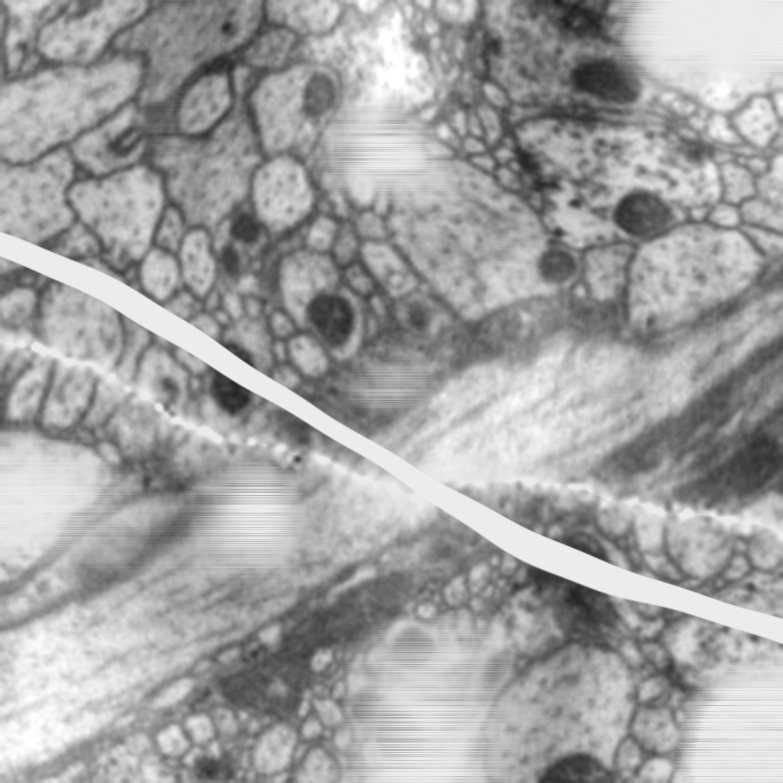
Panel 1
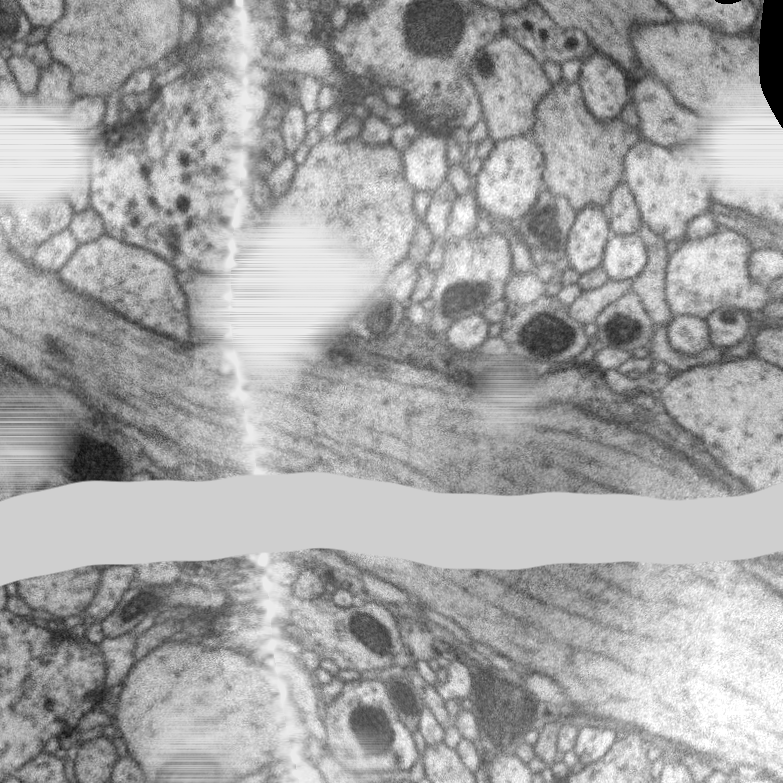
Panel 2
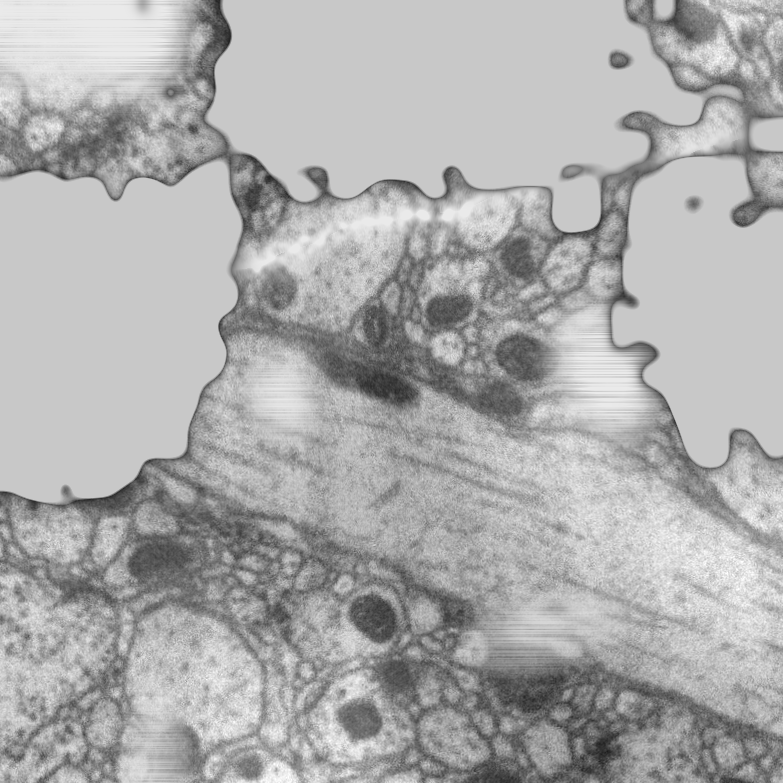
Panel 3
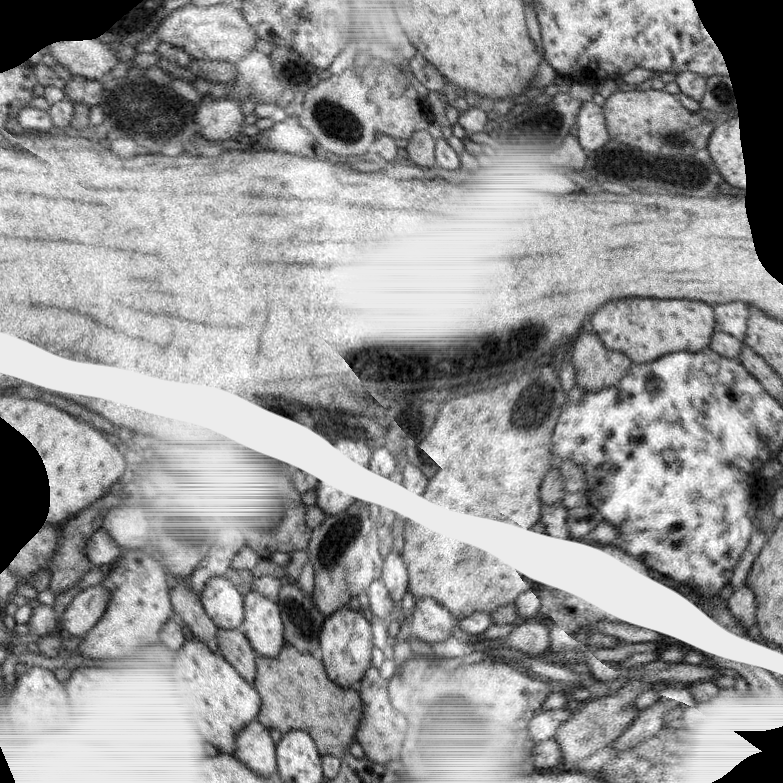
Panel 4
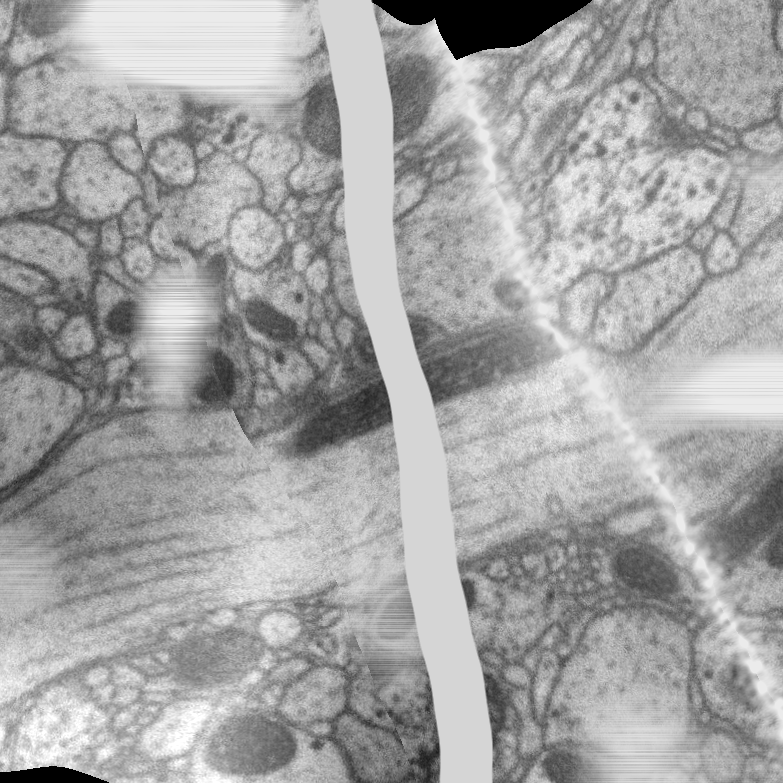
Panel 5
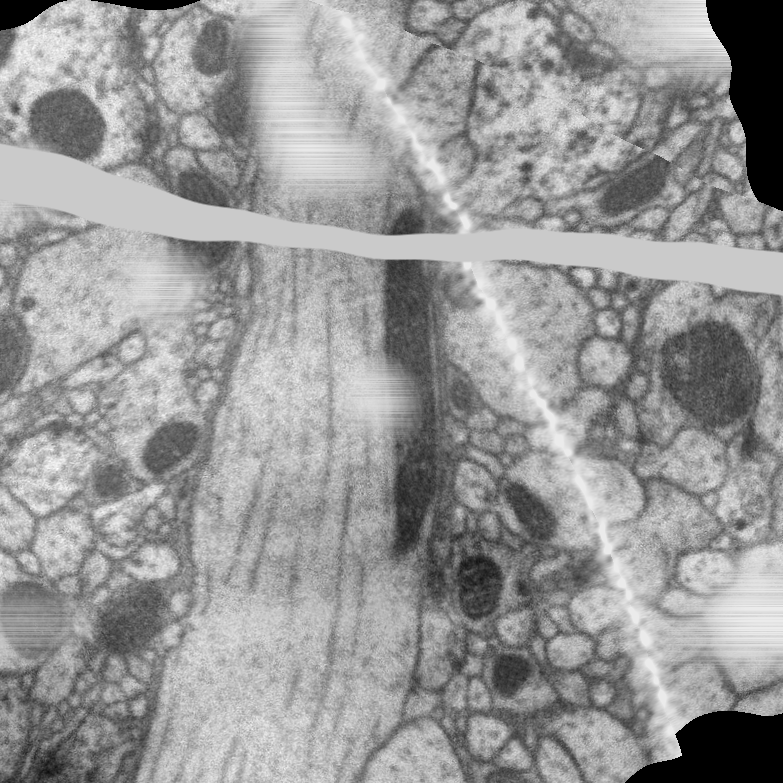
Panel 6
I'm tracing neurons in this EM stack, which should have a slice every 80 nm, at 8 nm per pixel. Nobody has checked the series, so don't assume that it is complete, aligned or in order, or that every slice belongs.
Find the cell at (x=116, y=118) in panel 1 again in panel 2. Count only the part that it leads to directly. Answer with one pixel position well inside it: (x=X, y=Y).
(x=662, y=121)

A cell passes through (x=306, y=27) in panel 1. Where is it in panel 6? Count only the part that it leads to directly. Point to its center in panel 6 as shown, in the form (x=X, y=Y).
(x=772, y=422)

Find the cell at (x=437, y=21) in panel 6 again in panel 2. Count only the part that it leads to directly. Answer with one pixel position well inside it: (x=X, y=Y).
(x=52, y=255)

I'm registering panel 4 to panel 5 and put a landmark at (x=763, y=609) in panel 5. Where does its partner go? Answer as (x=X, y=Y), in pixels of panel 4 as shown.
(x=625, y=97)

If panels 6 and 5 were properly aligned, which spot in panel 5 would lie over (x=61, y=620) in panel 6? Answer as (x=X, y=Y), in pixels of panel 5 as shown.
(x=232, y=717)

